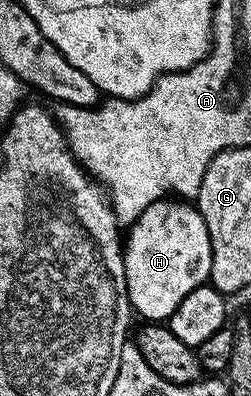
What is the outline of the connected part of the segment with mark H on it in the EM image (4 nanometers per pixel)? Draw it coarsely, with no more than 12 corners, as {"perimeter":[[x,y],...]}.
{"perimeter":[[183,199],[127,229],[127,303],[170,306],[209,283],[210,236]]}

